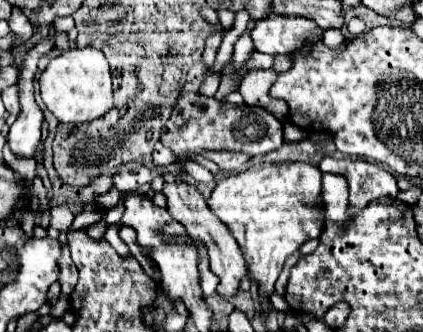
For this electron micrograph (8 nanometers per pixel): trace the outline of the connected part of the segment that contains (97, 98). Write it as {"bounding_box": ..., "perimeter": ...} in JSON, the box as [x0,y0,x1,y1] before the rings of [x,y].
{"bounding_box":[39,47,113,125],"perimeter":[[[93,47],[85,49],[69,49],[59,57],[51,59],[45,71],[39,77],[41,97],[47,109],[67,125],[89,123],[93,119],[103,117],[113,107],[113,85],[109,63],[105,55]]]}

